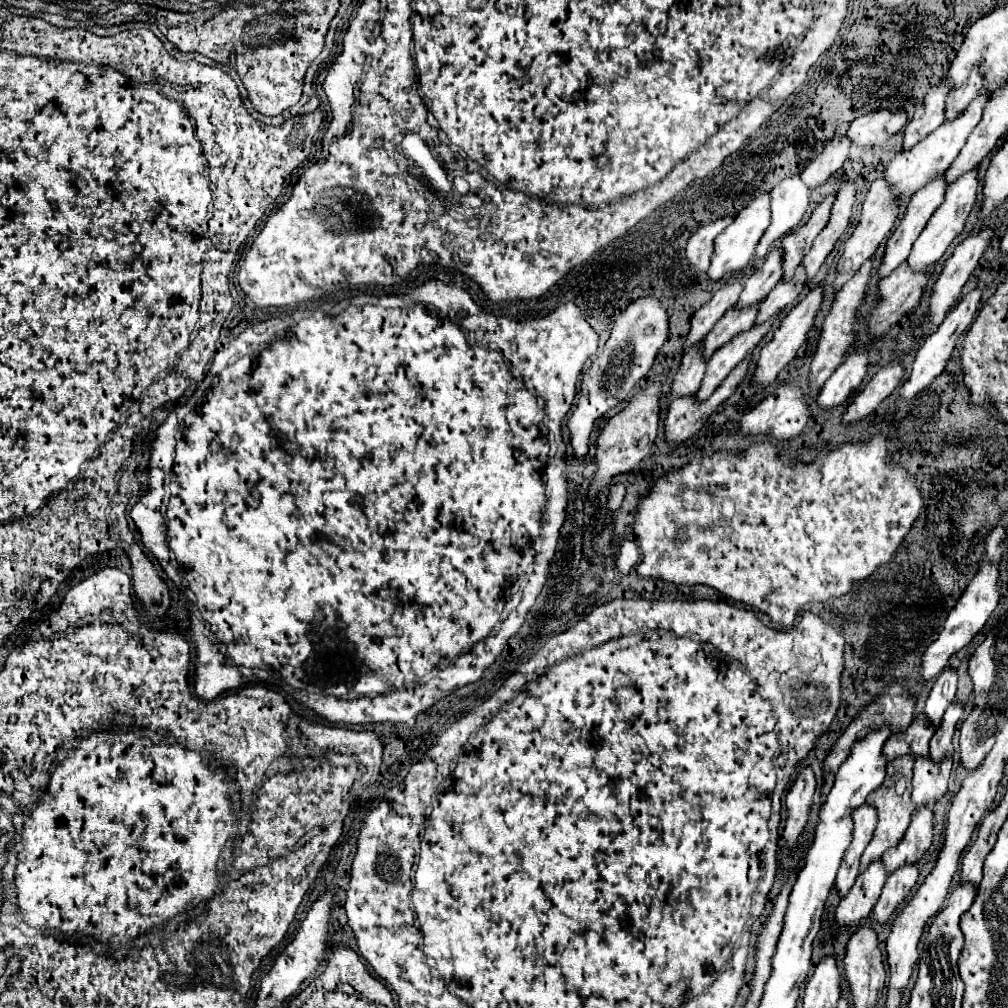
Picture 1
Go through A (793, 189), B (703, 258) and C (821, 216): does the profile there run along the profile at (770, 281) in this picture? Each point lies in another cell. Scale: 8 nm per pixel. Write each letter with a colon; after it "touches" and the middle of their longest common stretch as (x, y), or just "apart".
A: touches (769, 252)
B: apart
C: touches (780, 263)

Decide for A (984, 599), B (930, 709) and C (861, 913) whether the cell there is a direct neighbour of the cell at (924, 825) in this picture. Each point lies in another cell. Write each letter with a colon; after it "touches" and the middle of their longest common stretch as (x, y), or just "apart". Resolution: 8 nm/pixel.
A: apart
B: apart
C: touches (883, 867)

